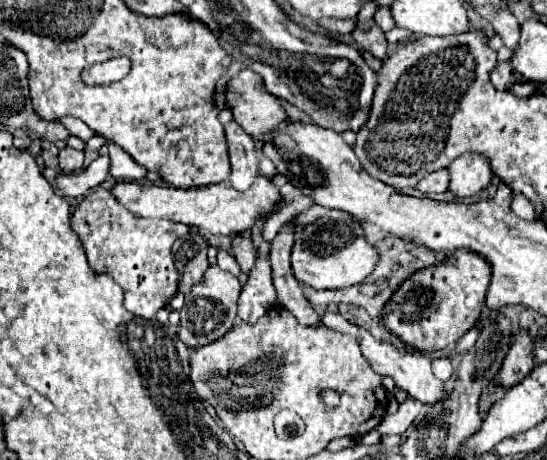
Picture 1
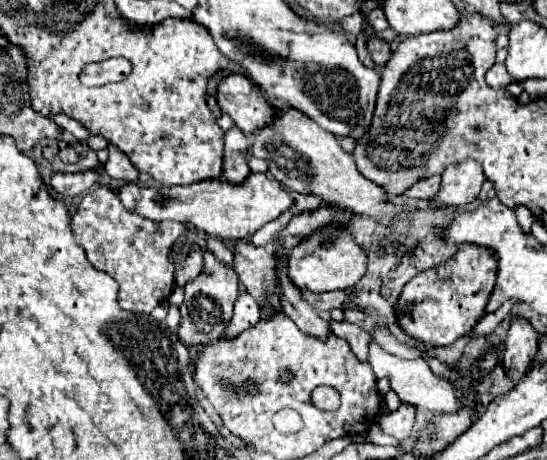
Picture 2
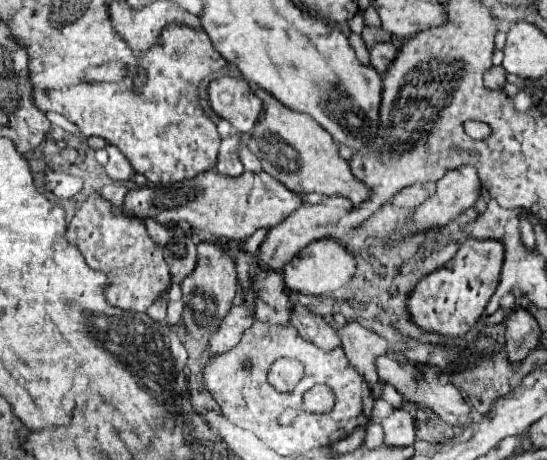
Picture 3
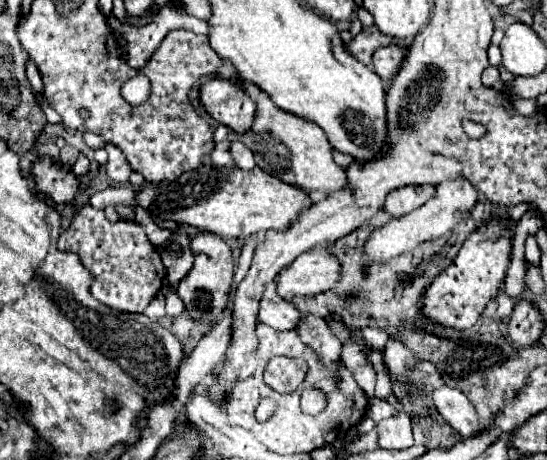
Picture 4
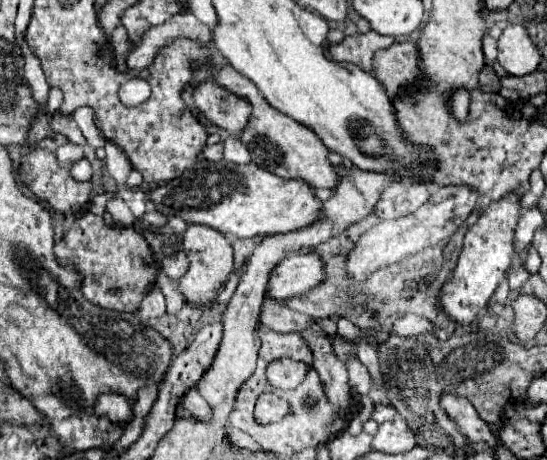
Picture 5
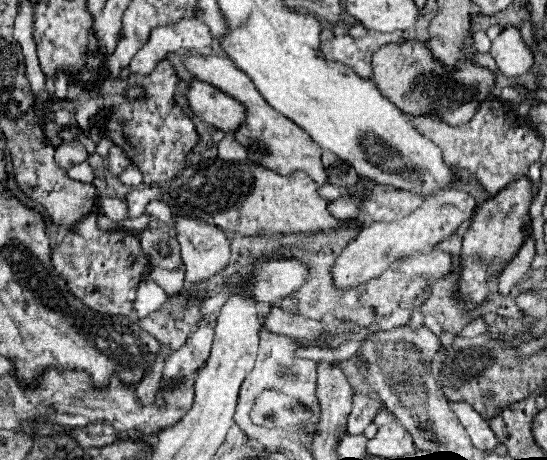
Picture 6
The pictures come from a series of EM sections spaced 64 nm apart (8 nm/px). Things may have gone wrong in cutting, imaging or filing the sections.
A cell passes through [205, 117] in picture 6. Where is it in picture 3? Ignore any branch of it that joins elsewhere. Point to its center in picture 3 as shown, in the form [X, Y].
[230, 98]

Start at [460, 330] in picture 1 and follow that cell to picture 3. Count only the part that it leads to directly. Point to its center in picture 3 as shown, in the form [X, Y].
[452, 301]

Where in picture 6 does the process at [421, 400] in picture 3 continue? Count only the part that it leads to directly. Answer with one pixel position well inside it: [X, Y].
[477, 427]

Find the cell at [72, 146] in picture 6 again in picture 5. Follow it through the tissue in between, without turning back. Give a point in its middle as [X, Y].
[69, 154]

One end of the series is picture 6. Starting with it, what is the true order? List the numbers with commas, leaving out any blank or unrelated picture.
6, 5, 4, 3, 2, 1

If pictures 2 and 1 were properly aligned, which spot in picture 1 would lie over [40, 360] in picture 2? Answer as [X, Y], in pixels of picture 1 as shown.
[40, 360]

